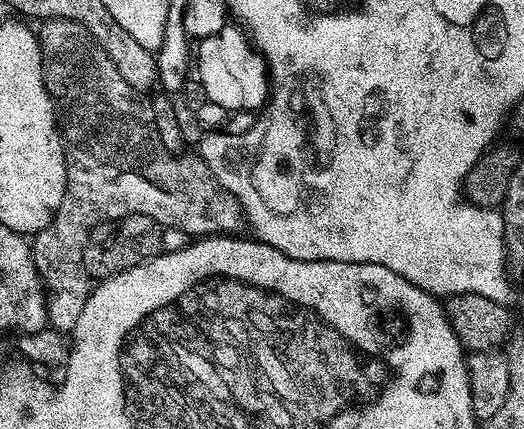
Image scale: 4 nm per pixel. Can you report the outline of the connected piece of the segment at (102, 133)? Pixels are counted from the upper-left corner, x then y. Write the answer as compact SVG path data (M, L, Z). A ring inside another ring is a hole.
M46 19L39 24L38 38L44 84L62 120L66 193L52 223L31 240L32 260L50 292L48 318L51 326L61 333L70 333L75 329L78 317L82 317L82 309L88 300L90 276L84 267L84 250L90 233L99 223L110 223L128 215L145 215L159 223L161 228L183 231L188 237L211 237L235 236L246 220L234 193L220 184L199 154L173 153L162 145L151 106L140 100L143 98L133 87L126 85L122 73L114 69L114 61L110 61L102 45L86 33L82 24L65 19Z

